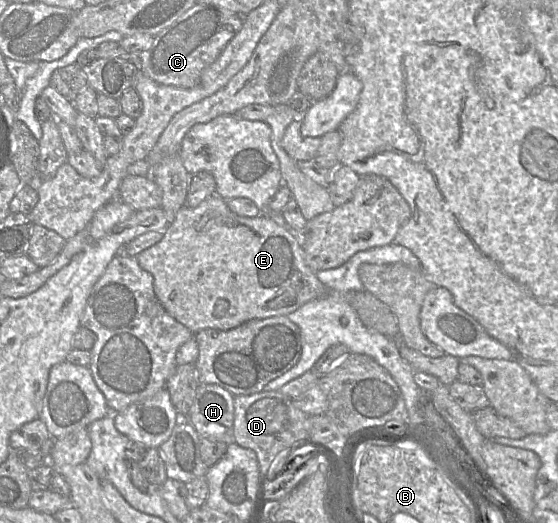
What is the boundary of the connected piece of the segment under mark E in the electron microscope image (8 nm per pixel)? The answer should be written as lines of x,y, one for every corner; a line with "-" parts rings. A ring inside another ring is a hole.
217,194
209,196
194,208
186,205
181,207
172,223
165,228
162,239
155,245
137,254
136,260
143,270
153,276
154,293
166,312
194,334
205,328
229,330
252,319
288,315
308,301
324,297
330,292
329,288
317,278
315,271
307,265
305,253
297,234
280,226
266,214
259,214
256,217
237,215
229,209
226,200

